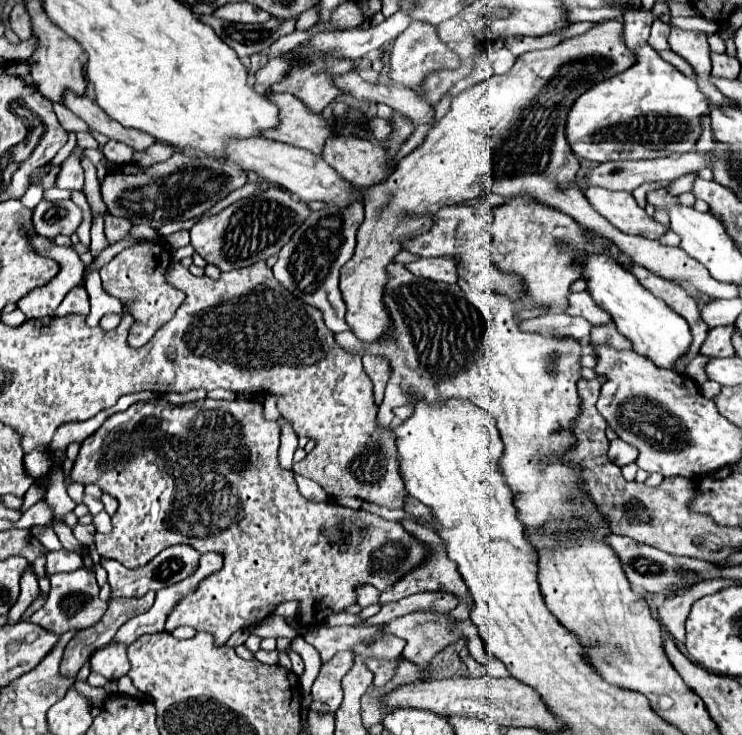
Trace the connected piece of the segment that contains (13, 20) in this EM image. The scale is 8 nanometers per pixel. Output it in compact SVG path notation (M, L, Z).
M25 4L13 6L13 10L9 14L9 26L19 36L19 40L31 38L31 24L29 24L29 16L25 12Z

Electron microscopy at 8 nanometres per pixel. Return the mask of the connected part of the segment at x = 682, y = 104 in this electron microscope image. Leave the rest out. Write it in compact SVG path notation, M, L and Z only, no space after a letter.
M625 12L625 42L635 56L635 62L623 74L595 82L583 96L573 102L567 114L565 136L575 156L591 162L611 162L611 160L643 160L643 158L665 158L671 154L681 154L693 150L699 138L699 116L709 114L709 104L705 94L699 92L693 78L681 74L675 66L665 62L647 42L649 28L653 22L651 12Z

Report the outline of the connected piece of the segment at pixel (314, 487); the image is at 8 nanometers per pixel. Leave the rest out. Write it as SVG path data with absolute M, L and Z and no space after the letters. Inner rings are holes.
M295 474L295 480L299 492L301 492L306 499L323 502L323 500L327 498L327 496L323 494L323 488L321 488L317 482L313 482L313 480L309 480L309 478L305 478L305 476L299 474Z

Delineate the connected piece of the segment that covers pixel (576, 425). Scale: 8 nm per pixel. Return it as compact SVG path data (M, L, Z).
M595 376L593 380L579 378L577 390L581 394L581 414L577 416L577 422L573 422L573 436L577 442L563 454L563 462L581 478L581 494L595 504L613 534L629 536L641 544L659 548L673 556L691 556L721 564L719 526L709 516L695 514L687 508L687 502L695 494L695 486L689 478L671 476L665 478L657 488L649 488L639 482L627 482L621 474L621 468L607 458L609 440L605 436L605 420L595 414L595 402L599 398L603 380L605 376Z

